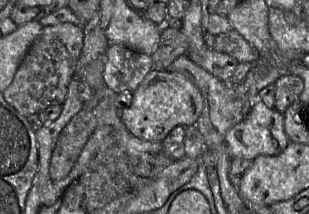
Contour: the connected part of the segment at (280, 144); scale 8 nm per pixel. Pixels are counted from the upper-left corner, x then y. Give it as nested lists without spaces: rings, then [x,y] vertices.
[[[254,100],[248,115],[226,134],[231,157],[250,161],[259,155],[275,156],[289,144],[283,114]]]

